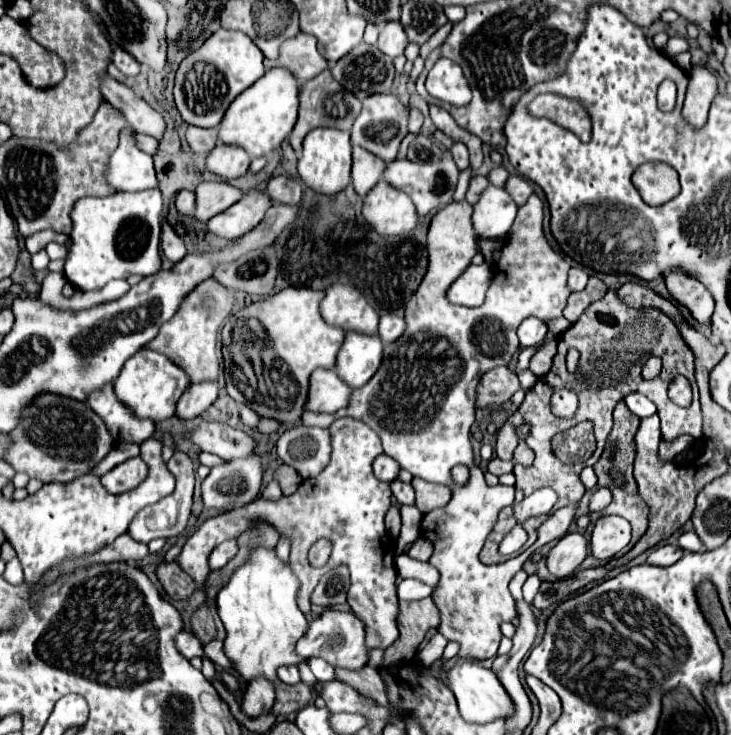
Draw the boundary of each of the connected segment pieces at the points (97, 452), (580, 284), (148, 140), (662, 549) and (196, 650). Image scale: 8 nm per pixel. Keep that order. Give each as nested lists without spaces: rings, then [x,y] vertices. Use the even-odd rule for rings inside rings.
[[[40,395],[24,409],[16,431],[10,433],[12,447],[8,447],[6,461],[28,477],[36,477],[42,483],[68,483],[80,475],[86,475],[96,467],[112,449],[112,437],[104,427],[104,421],[86,403],[64,399],[56,395]]]
[[[570,269],[568,273],[568,289],[570,291],[582,291],[586,287],[586,281],[588,281],[588,273],[582,271],[582,269]]]
[[[136,133],[136,135],[134,135],[134,139],[136,141],[136,146],[140,150],[144,151],[144,153],[152,156],[156,153],[159,143],[153,137]]]
[[[660,545],[650,551],[648,563],[668,567],[668,565],[674,565],[678,559],[682,559],[682,555],[684,555],[684,551],[678,545]]]
[[[182,631],[178,637],[176,637],[176,647],[180,649],[180,653],[186,657],[186,659],[192,659],[192,657],[204,657],[204,647],[202,643],[188,631]]]

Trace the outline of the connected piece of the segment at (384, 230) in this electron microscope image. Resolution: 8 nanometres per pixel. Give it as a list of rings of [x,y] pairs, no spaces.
[[[380,181],[362,199],[362,215],[378,235],[402,235],[418,223],[418,213],[404,191]]]

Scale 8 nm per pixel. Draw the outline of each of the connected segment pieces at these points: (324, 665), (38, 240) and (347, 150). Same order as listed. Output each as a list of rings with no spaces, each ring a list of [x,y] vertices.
[[[311,658],[308,661],[308,666],[314,676],[319,681],[335,680],[334,668],[321,658]]]
[[[40,231],[36,235],[30,235],[26,239],[26,249],[34,255],[38,251],[42,251],[50,241],[54,241],[54,231]]]
[[[314,129],[304,139],[304,151],[298,159],[300,179],[316,193],[334,195],[342,191],[350,183],[350,167],[352,167],[352,147],[350,133],[340,129]]]

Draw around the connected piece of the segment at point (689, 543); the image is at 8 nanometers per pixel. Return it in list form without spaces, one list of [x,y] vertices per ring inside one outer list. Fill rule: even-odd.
[[[686,531],[686,533],[682,533],[678,541],[680,541],[680,547],[682,547],[684,551],[702,551],[702,549],[704,549],[700,537],[698,537],[694,531]]]

